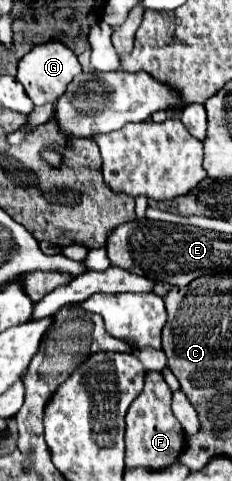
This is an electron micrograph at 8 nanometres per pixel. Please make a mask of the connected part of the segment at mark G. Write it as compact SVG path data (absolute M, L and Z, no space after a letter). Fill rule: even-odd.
M47 42L35 46L29 54L25 54L19 62L17 80L23 84L27 96L33 100L35 106L43 106L47 102L57 102L57 96L61 96L67 88L67 84L81 74L81 64L77 62L77 56L73 50L63 46L61 42Z

